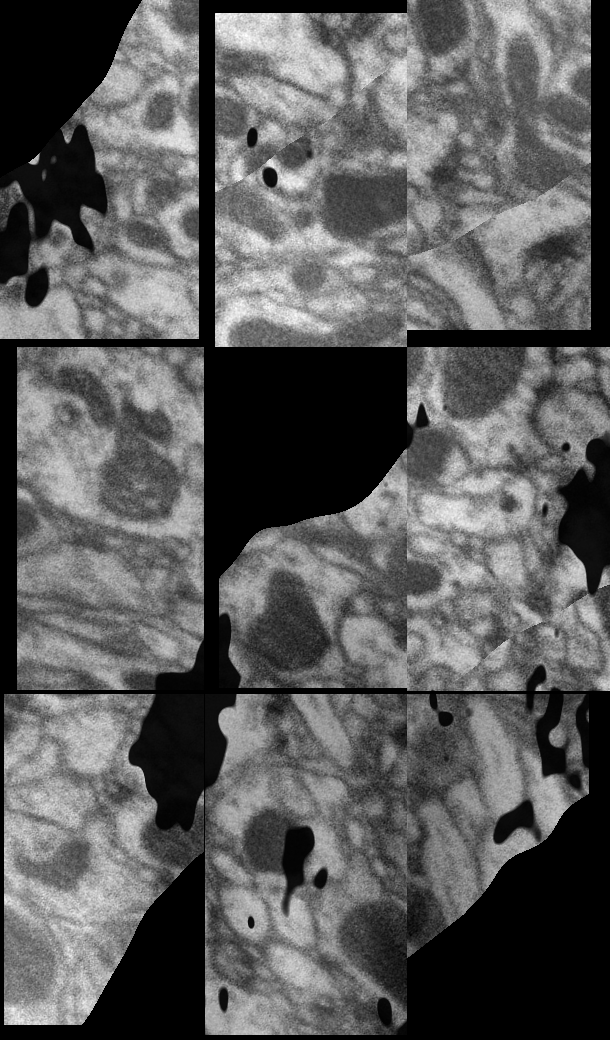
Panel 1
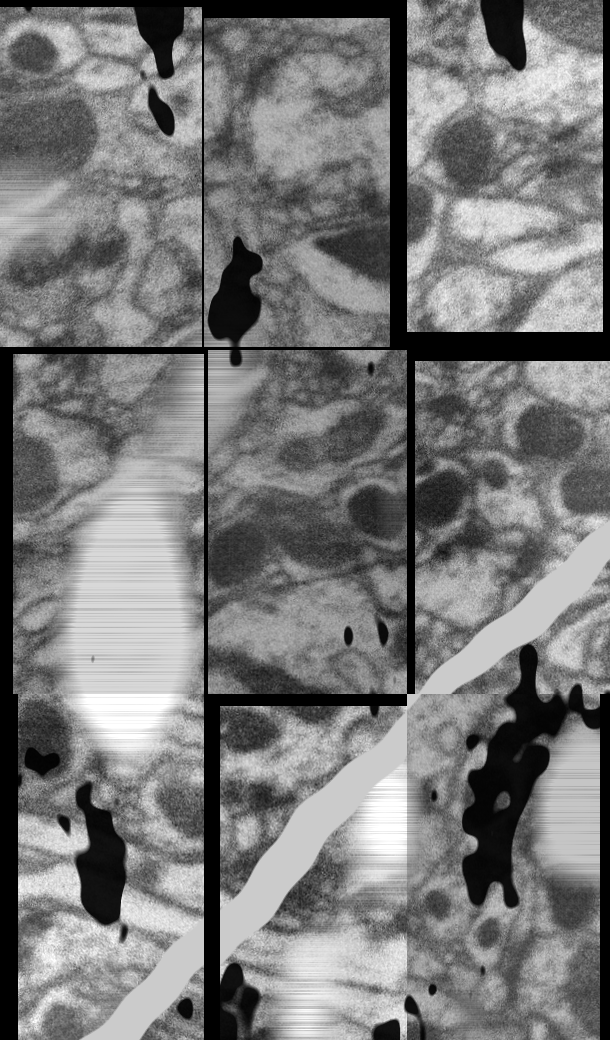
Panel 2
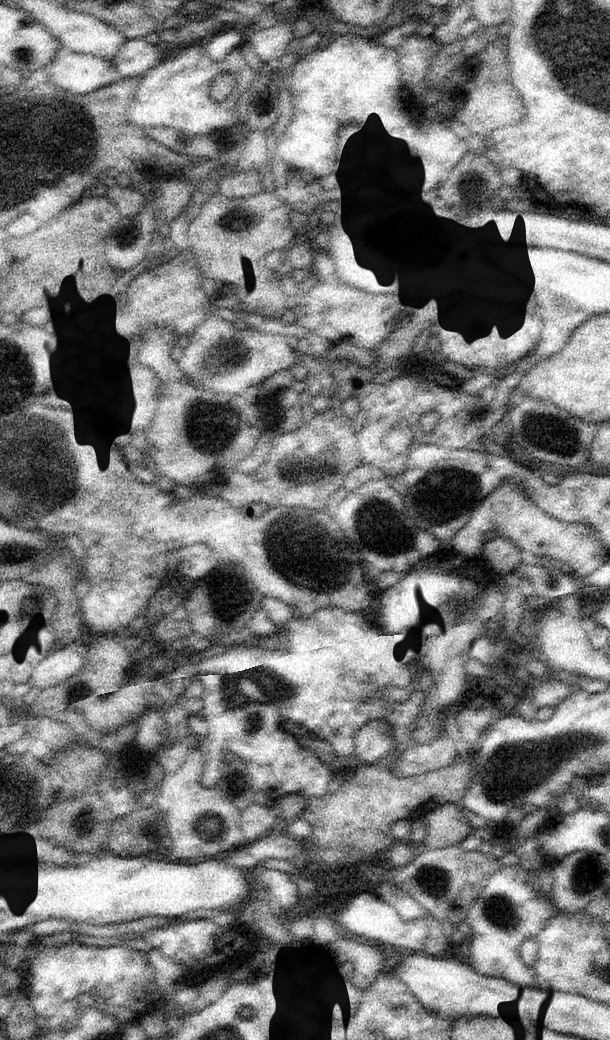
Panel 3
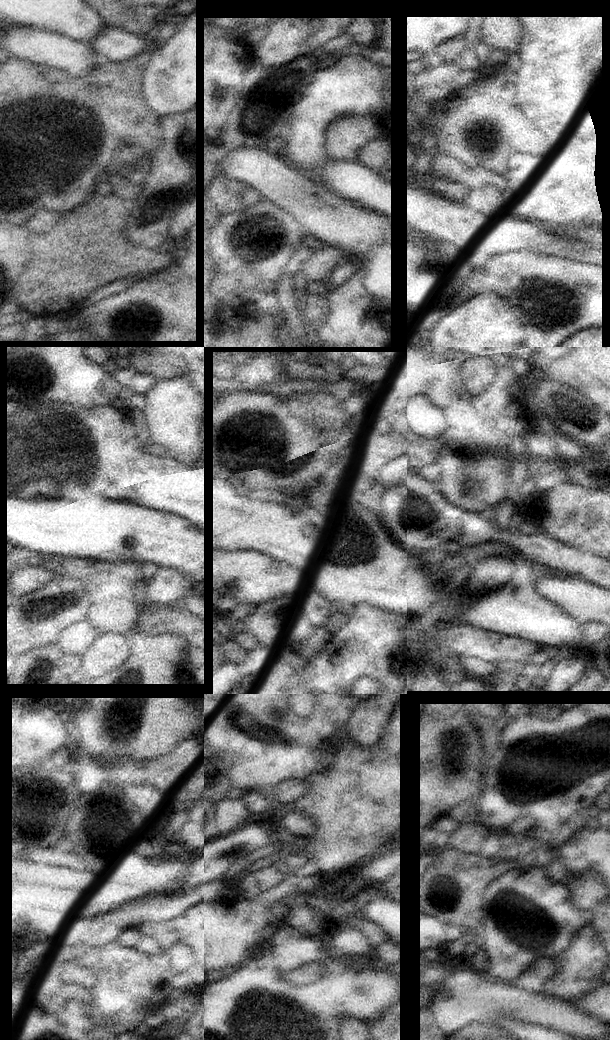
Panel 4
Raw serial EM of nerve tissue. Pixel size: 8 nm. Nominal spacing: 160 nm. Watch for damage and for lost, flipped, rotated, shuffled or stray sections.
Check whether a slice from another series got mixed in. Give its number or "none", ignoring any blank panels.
none

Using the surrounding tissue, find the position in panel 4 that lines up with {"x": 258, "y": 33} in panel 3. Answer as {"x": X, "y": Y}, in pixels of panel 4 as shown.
{"x": 245, "y": 51}

